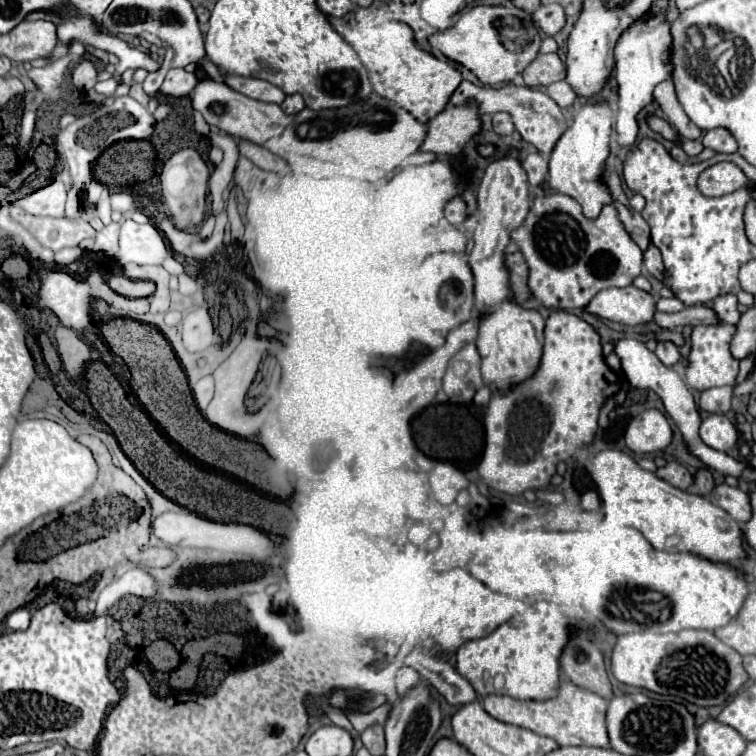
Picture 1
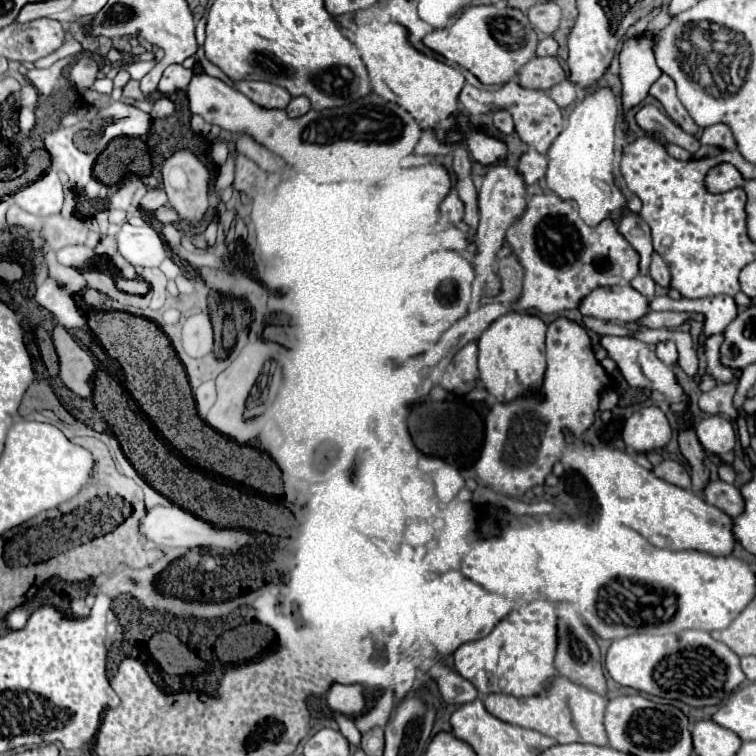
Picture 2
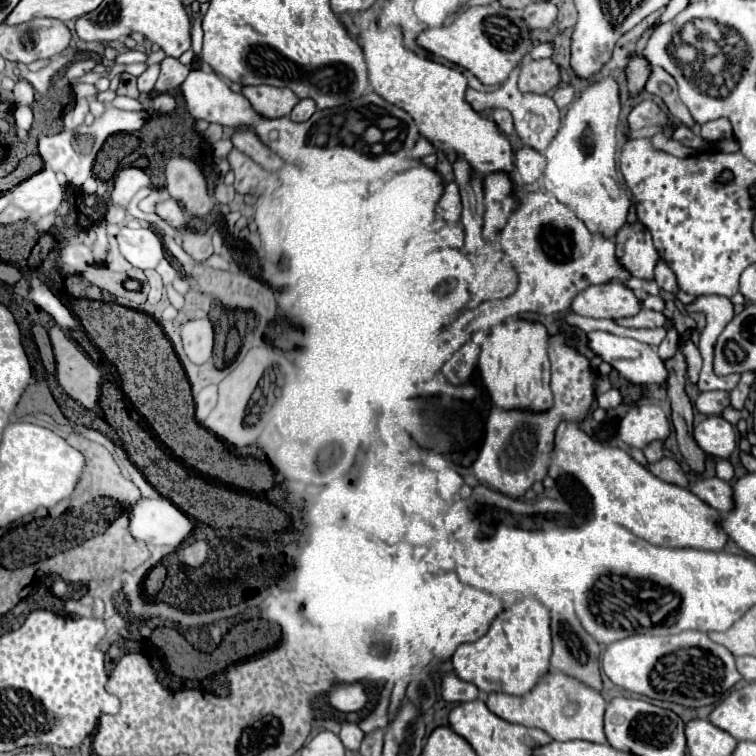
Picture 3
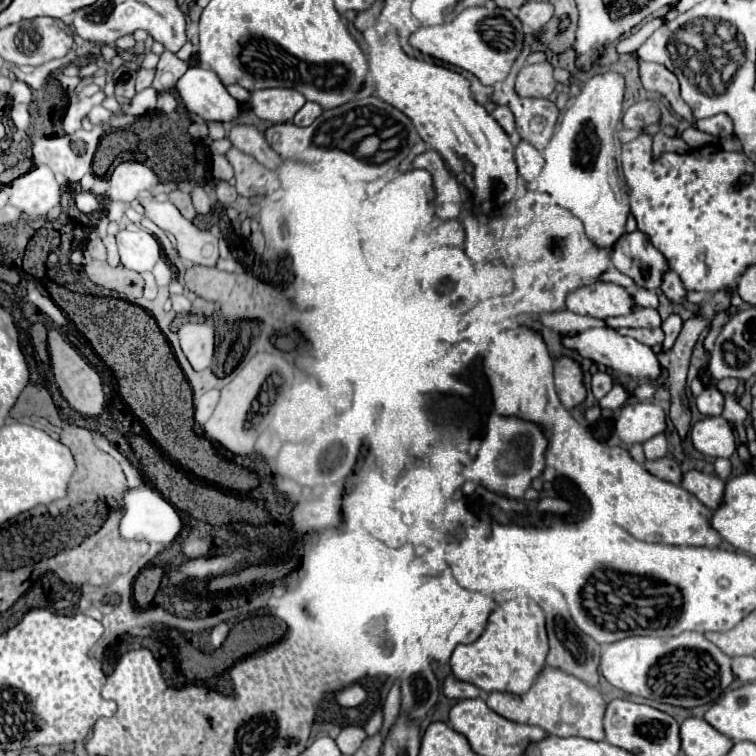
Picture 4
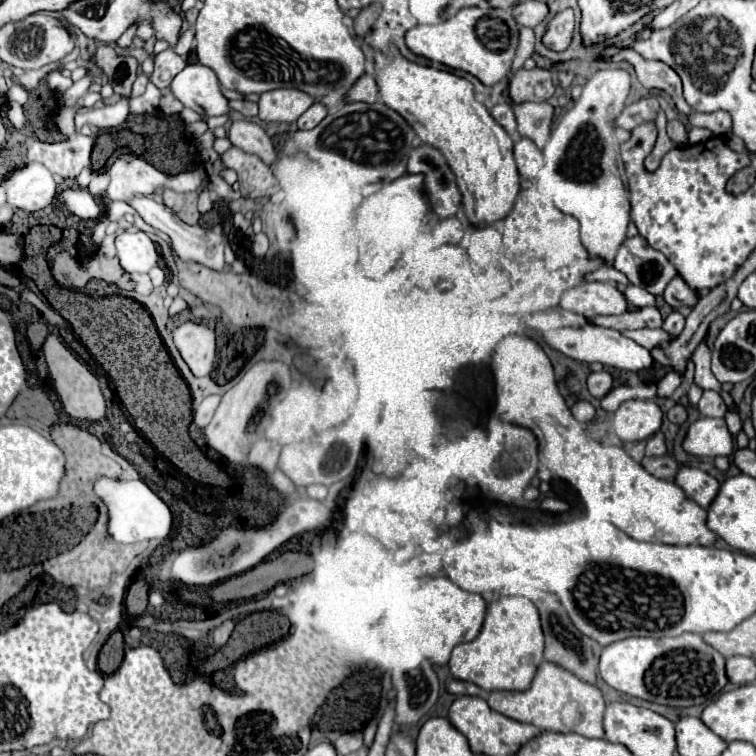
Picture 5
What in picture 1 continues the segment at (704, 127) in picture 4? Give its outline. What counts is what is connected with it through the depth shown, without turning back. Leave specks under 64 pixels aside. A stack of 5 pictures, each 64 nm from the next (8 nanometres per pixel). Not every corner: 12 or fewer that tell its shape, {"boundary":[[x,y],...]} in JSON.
{"boundary":[[726,128],[708,130],[702,138],[706,148],[732,154],[738,150]]}

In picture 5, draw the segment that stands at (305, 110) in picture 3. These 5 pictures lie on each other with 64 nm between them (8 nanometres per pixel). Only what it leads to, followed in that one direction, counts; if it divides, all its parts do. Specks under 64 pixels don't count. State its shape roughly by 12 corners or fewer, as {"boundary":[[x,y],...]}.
{"boundary":[[314,104],[296,120],[300,130],[320,124],[326,106]]}

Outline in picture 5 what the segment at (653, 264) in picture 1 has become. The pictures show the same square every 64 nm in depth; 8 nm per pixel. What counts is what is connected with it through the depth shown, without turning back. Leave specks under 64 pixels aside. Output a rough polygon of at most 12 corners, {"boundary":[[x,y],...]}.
{"boundary":[[674,276],[664,290],[672,308],[694,308],[696,292],[680,276]]}

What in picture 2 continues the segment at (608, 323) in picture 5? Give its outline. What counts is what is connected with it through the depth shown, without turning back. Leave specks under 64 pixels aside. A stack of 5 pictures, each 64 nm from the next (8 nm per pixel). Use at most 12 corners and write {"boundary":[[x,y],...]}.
{"boundary":[[648,312],[646,328],[678,328],[688,320],[704,322],[698,312]]}

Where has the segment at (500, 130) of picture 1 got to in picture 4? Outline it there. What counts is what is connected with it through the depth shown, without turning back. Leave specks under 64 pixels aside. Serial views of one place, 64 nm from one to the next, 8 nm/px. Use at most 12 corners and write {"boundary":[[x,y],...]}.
{"boundary":[[496,106],[492,116],[506,134],[516,130],[506,106]]}

